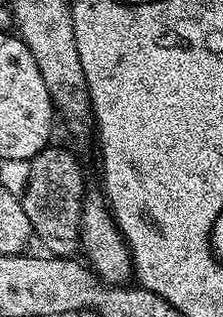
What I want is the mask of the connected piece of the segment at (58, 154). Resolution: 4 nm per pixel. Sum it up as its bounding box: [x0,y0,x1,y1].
[22,145,84,257]

